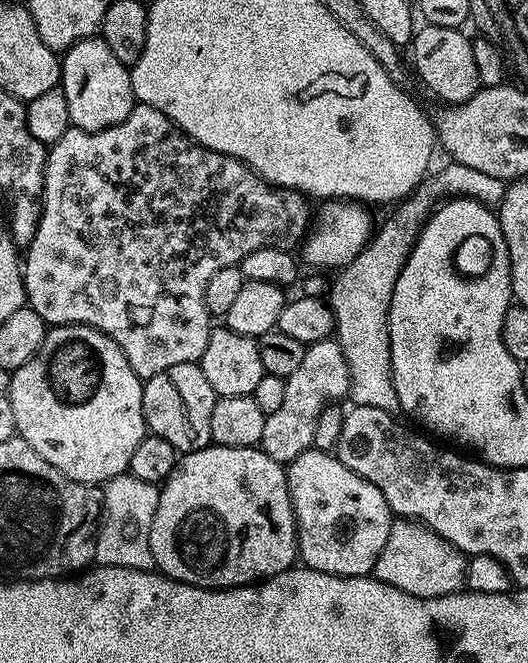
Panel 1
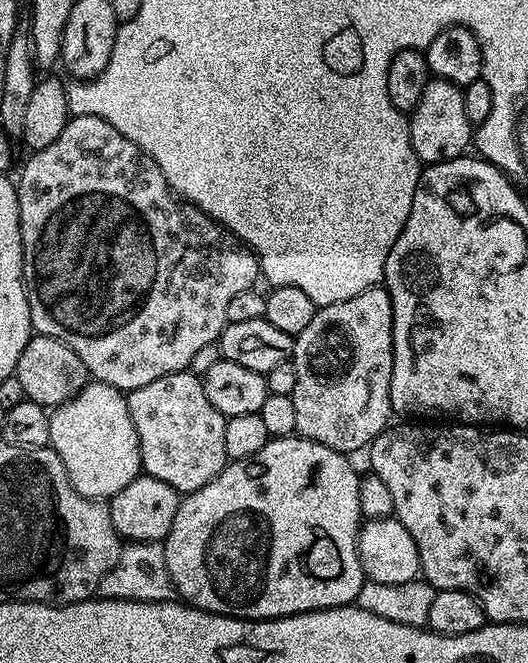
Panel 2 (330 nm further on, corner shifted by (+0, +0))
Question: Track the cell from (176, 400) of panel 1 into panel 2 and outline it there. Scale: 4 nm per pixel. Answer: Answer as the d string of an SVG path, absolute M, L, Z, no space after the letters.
M191 370L171 372L127 393L130 418L140 443L140 466L147 475L187 494L206 486L221 470L226 454L225 416L206 398L203 379Z

